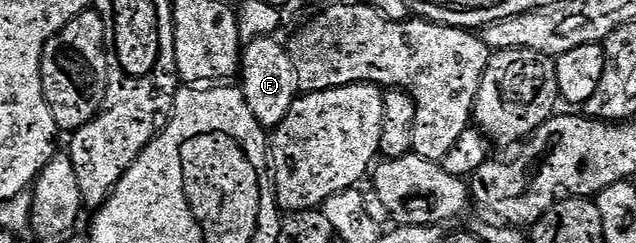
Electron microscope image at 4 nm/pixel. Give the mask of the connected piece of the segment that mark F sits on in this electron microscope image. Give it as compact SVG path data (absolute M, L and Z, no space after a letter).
M261 36L255 42L244 45L239 69L239 87L245 95L251 114L255 114L262 128L272 130L281 124L299 95L295 66L289 57L288 47L284 43L280 44L273 36Z

